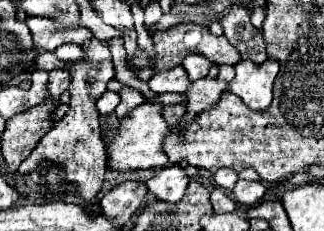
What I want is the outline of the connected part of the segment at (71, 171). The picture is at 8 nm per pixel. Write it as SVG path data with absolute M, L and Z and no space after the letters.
M89 39L89 41L81 43L81 47L85 49L85 57L79 61L73 61L73 63L61 61L55 53L39 51L37 69L57 67L57 69L69 71L69 75L71 75L69 111L63 115L63 119L57 121L57 125L45 137L41 137L41 141L37 143L33 153L19 165L19 173L29 173L39 163L55 163L57 167L61 167L65 171L65 181L73 185L73 191L77 193L77 197L87 201L85 211L89 215L99 215L101 205L97 201L97 195L101 191L107 167L105 167L105 143L101 141L99 111L97 111L95 103L107 91L107 83L115 77L115 71L113 71L113 61L111 61L111 51L109 51L107 41Z

